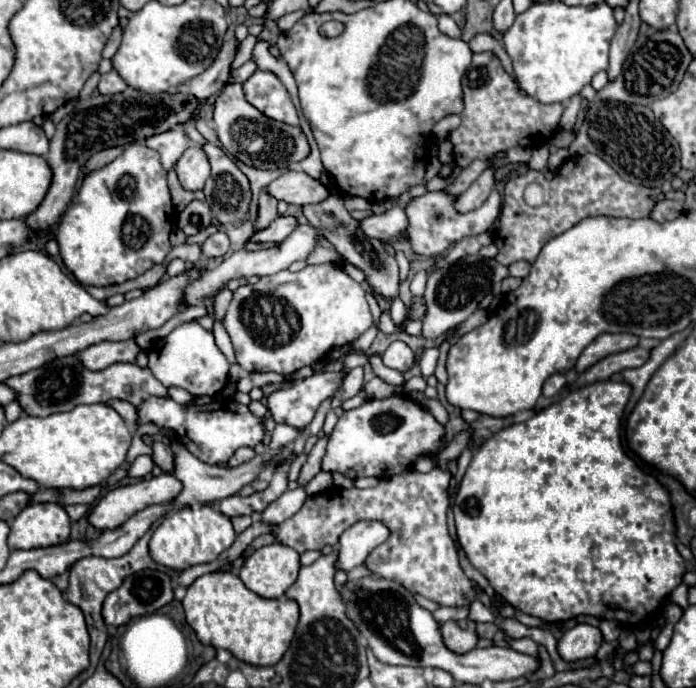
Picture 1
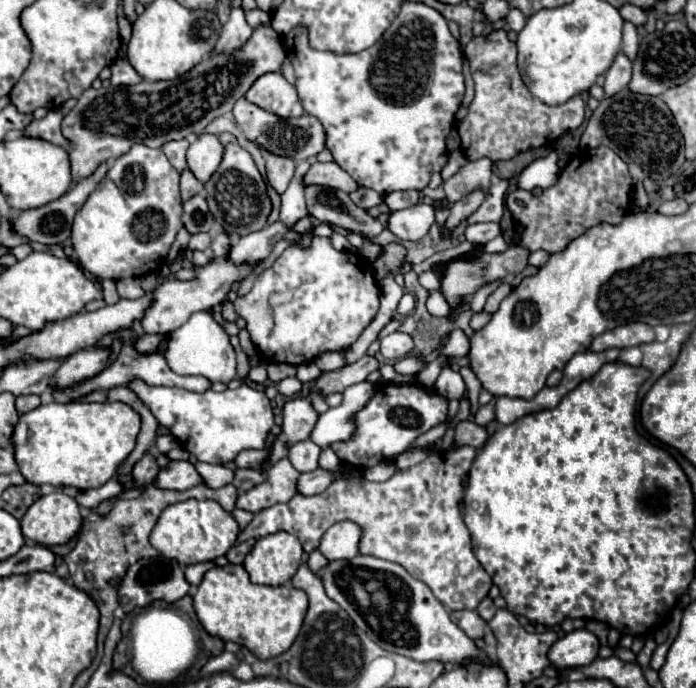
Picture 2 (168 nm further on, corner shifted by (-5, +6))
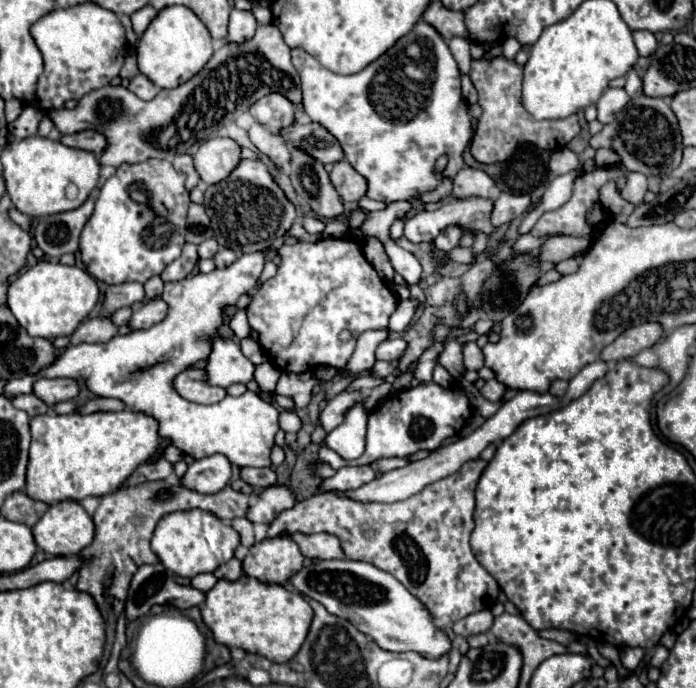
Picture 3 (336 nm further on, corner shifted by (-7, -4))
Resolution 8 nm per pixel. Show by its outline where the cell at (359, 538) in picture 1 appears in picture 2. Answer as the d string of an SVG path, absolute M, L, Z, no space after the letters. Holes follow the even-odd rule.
M336 522L322 536L318 550L328 560L354 558L358 554L358 540L360 540L360 528L354 522Z

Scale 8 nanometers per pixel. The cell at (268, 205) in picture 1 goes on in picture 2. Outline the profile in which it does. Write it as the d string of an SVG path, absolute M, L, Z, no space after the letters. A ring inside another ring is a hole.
M262 150L262 156L266 160L266 178L268 178L268 182L276 188L278 194L282 194L286 190L286 186L290 184L292 176L294 176L294 168L296 168L294 160L270 154L268 150Z

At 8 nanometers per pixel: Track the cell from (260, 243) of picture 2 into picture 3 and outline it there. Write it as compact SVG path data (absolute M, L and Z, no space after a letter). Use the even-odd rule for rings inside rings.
M252 252L252 254L242 254L234 264L214 270L210 274L196 274L192 278L184 278L178 282L168 282L164 286L162 298L168 302L170 310L168 316L160 322L154 324L148 330L134 330L130 334L118 334L110 338L108 342L96 342L96 344L78 344L78 346L68 346L66 350L60 352L60 356L46 368L42 368L38 374L28 374L24 378L16 378L6 382L4 386L4 396L14 398L18 394L32 394L34 392L34 382L40 378L74 378L74 380L84 380L86 386L96 394L96 396L106 396L106 398L120 398L130 410L142 412L148 416L154 416L158 422L158 436L172 440L172 444L182 450L184 454L192 456L194 460L214 456L214 454L224 454L230 464L234 466L270 466L270 452L274 448L274 436L280 430L278 428L278 410L274 404L262 400L256 392L244 392L242 396L226 396L218 404L202 406L184 400L174 388L172 388L172 378L192 366L198 360L204 360L210 352L208 340L216 336L216 328L222 322L222 308L228 304L236 304L238 298L252 288L256 288L258 278L262 274L262 268L266 264L268 256L266 252Z

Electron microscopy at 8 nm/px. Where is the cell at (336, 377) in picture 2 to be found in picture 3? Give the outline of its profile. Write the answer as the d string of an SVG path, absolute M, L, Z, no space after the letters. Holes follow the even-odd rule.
M376 360L374 366L370 368L370 376L374 376L374 378L386 378L392 372L394 372L394 362L380 362L380 360Z

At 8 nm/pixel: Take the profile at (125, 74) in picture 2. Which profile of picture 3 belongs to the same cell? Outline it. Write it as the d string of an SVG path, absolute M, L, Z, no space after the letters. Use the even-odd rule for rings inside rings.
M144 74L134 76L134 78L130 80L130 84L128 84L128 90L134 92L134 94L136 94L138 98L142 98L142 100L152 100L152 98L160 92L160 88L154 86Z

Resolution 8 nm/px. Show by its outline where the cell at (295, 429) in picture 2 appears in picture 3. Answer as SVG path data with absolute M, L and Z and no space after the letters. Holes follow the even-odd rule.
M340 392L332 400L328 400L326 408L318 414L318 424L326 432L332 432L338 424L342 424L344 412L352 406L352 400L356 400L356 396L362 396L362 394L360 392Z

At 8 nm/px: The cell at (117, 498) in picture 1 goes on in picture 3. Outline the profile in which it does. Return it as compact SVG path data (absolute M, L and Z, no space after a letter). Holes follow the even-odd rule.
M222 454L196 460L188 466L186 474L180 478L180 484L198 494L216 494L230 480L230 462Z

